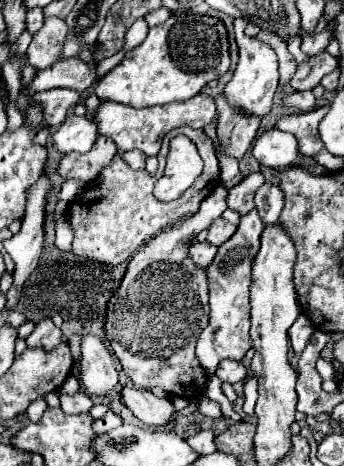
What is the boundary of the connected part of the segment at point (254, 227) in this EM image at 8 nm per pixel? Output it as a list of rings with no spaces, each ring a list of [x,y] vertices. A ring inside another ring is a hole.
[[[250,210],[242,216],[236,234],[218,248],[214,264],[206,268],[210,280],[210,324],[198,338],[196,356],[206,372],[214,372],[220,360],[242,360],[244,354],[252,348],[250,330],[250,264],[258,252],[258,236],[262,234],[264,222],[258,216],[258,210]]]

